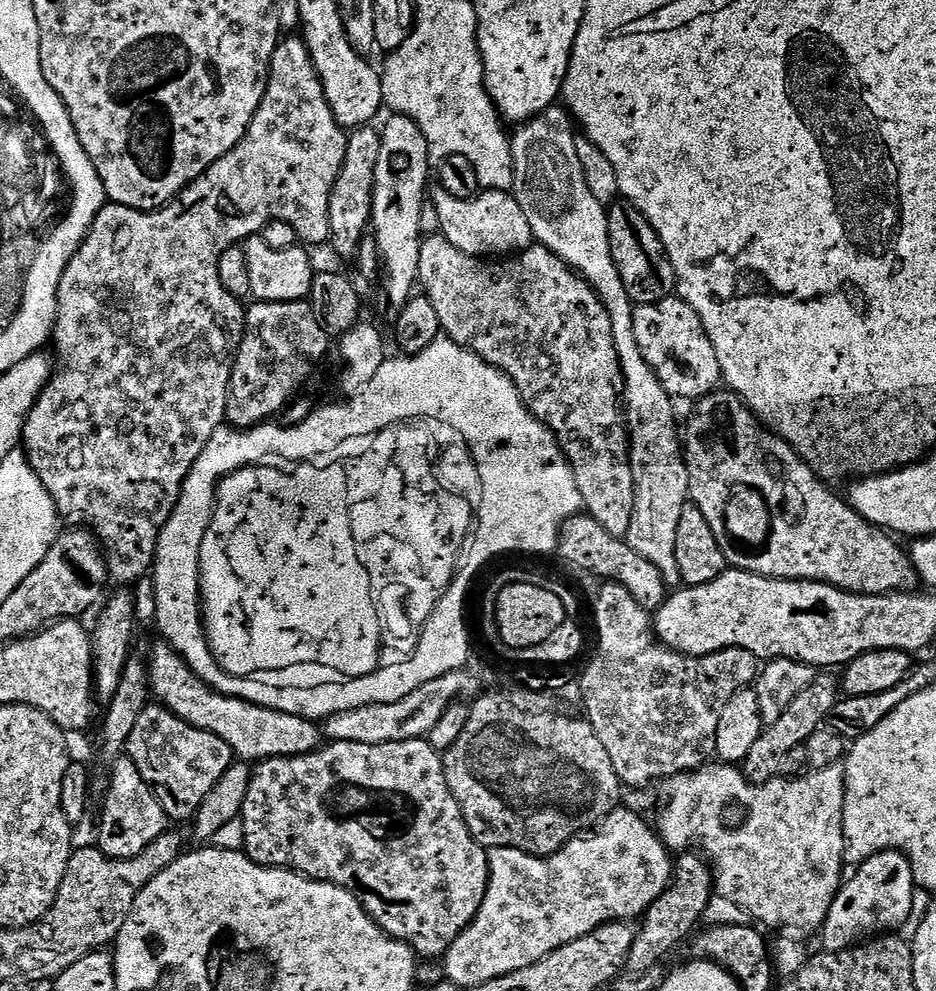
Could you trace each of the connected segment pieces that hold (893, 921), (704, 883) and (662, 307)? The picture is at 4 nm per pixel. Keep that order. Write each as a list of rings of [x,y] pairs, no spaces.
[[[880,852],[864,861],[855,872],[849,881],[847,879],[841,885],[821,928],[821,947],[825,951],[841,952],[876,935],[900,930],[912,916],[916,887],[912,864],[903,852]]]
[[[684,854],[675,861],[672,883],[651,906],[644,911],[636,928],[636,937],[630,946],[627,971],[648,972],[660,964],[684,939],[693,935],[692,927],[704,916],[708,903],[714,897],[714,873],[703,855]]]
[[[679,298],[644,303],[648,304],[632,309],[634,338],[638,350],[642,352],[642,358],[646,360],[665,392],[673,398],[681,396],[684,400],[695,402],[701,396],[717,391],[722,380],[718,354],[714,354],[714,346],[698,314],[685,300]]]

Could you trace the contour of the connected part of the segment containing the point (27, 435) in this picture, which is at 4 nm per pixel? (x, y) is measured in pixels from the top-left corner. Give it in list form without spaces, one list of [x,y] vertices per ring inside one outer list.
[[[296,38],[296,40],[281,39],[276,45],[274,54],[272,55],[272,65],[268,67],[268,85],[266,86],[266,94],[262,98],[262,102],[258,106],[258,110],[254,114],[254,118],[248,127],[248,133],[242,137],[238,142],[238,146],[234,146],[234,150],[227,152],[224,157],[218,162],[214,162],[204,175],[199,176],[187,188],[180,191],[180,195],[174,200],[168,201],[163,208],[156,209],[155,212],[139,212],[136,208],[127,208],[121,204],[114,204],[111,202],[105,203],[104,207],[97,214],[93,220],[93,224],[89,228],[88,235],[81,242],[81,246],[73,257],[70,258],[69,265],[66,266],[65,272],[61,276],[60,288],[57,290],[57,314],[54,327],[54,342],[56,340],[56,360],[54,356],[54,367],[51,369],[48,377],[47,384],[44,385],[44,390],[41,392],[38,399],[36,399],[35,406],[30,410],[28,419],[24,422],[24,430],[22,433],[22,448],[27,455],[28,464],[35,472],[37,478],[41,480],[42,486],[48,491],[48,494],[54,506],[56,507],[56,515],[61,521],[64,520],[65,525],[68,526],[83,526],[85,529],[90,530],[92,536],[102,545],[103,555],[106,557],[106,572],[109,577],[112,576],[120,583],[120,586],[128,586],[131,580],[140,580],[149,575],[150,569],[153,567],[153,556],[156,553],[156,543],[159,540],[160,529],[171,516],[171,512],[178,502],[181,484],[190,474],[191,467],[194,466],[195,460],[202,453],[203,448],[207,444],[207,440],[211,435],[225,423],[226,417],[224,411],[228,405],[228,387],[230,386],[230,378],[232,377],[232,364],[236,361],[236,351],[240,349],[240,343],[244,337],[244,313],[246,311],[245,305],[234,295],[230,294],[222,286],[220,275],[218,275],[218,262],[222,258],[222,254],[228,248],[237,247],[241,242],[244,242],[248,237],[260,234],[264,227],[272,221],[280,221],[288,224],[296,231],[297,241],[304,242],[309,240],[312,244],[327,245],[330,240],[330,233],[328,231],[328,196],[332,193],[334,182],[338,178],[338,174],[342,170],[342,162],[346,156],[348,149],[348,136],[345,129],[341,128],[340,124],[334,118],[334,114],[328,105],[328,99],[324,97],[324,87],[320,81],[320,76],[316,72],[316,67],[312,64],[312,56],[308,52],[308,46],[304,43],[303,39]]]

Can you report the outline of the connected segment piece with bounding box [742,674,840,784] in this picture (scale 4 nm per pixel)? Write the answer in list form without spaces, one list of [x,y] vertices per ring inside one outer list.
[[[830,674],[817,675],[814,682],[810,684],[798,697],[794,698],[790,706],[773,724],[767,725],[761,732],[750,752],[746,754],[742,763],[744,777],[751,784],[765,784],[777,779],[781,775],[780,763],[791,754],[792,751],[804,746],[812,734],[822,728],[826,716],[830,716],[836,707],[836,701],[840,696],[840,686],[830,677]]]

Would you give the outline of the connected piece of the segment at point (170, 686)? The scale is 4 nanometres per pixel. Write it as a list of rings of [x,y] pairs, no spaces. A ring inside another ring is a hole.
[[[164,642],[157,643],[152,648],[152,660],[147,661],[151,695],[190,726],[222,738],[222,742],[230,746],[233,757],[244,762],[259,762],[305,756],[321,747],[322,730],[317,721],[291,716],[263,704],[222,697],[195,675],[179,653]]]

